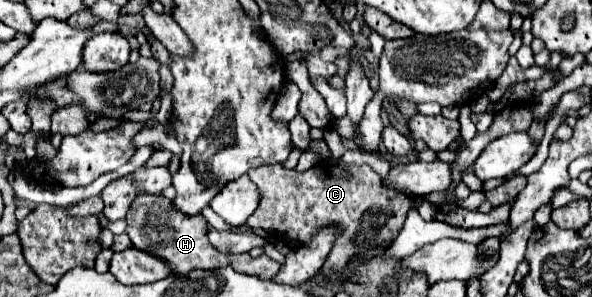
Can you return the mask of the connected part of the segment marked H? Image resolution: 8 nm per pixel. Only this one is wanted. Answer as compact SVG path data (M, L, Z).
M138 194L132 210L126 214L126 220L128 220L126 232L132 240L132 246L138 250L150 252L154 256L166 258L166 262L170 262L170 266L174 266L176 274L188 274L190 270L196 270L196 268L218 270L218 268L232 266L236 272L242 272L248 276L258 276L262 280L272 280L280 270L280 264L274 262L272 258L268 258L266 254L252 258L250 254L222 254L222 252L218 252L206 238L208 222L200 214L198 216L182 216L182 214L174 212L170 200L166 200L164 196Z

